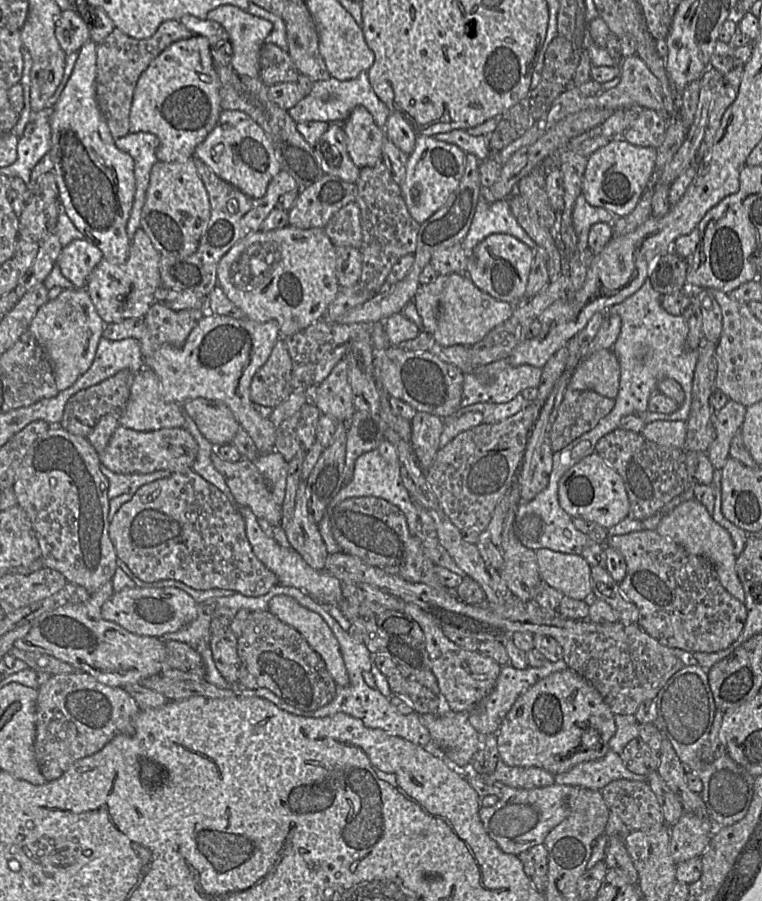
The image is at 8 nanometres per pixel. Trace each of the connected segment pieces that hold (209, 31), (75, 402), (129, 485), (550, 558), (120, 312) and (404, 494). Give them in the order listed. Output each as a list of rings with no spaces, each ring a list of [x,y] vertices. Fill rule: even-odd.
[[[184,15],[179,19],[194,35],[207,37],[215,67],[231,65],[232,47],[224,27],[213,20],[200,19],[193,15]]]
[[[121,370],[101,383],[78,392],[67,401],[59,426],[73,435],[87,438],[103,416],[121,415],[129,400],[133,380],[131,371]]]
[[[102,464],[100,469],[109,481],[108,497],[110,499],[122,494],[134,494],[142,486],[171,475],[171,472],[167,470],[147,474],[118,474],[104,467]]]
[[[541,548],[536,558],[541,580],[570,598],[593,599],[592,566],[581,555]]]
[[[141,227],[136,230],[130,241],[128,257],[125,262],[111,264],[107,260],[101,259],[89,275],[86,289],[105,325],[146,316],[154,303],[156,290],[162,285],[159,264],[160,255]]]
[[[378,449],[365,452],[356,459],[351,480],[338,491],[332,505],[334,507],[348,498],[365,496],[382,498],[397,506],[405,514],[409,522],[410,532],[420,537],[419,507],[401,480],[399,462],[387,462]]]

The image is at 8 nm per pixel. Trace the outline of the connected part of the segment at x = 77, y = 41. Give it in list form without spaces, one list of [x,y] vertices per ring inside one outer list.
[[[75,9],[63,11],[56,24],[55,36],[69,55],[90,40],[89,28]]]

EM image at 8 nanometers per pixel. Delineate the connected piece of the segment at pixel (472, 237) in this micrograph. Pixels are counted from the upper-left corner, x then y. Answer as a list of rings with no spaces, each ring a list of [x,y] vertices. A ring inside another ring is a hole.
[[[482,187],[471,226],[461,241],[461,246],[466,253],[470,253],[478,243],[494,233],[512,235],[533,250],[539,247],[519,225],[507,199],[490,203],[484,199],[483,194],[484,188]]]

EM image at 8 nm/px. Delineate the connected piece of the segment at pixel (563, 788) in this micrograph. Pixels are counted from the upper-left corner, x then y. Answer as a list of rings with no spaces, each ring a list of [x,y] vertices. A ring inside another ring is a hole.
[[[496,784],[501,788],[498,803],[481,807],[479,817],[487,834],[509,854],[518,855],[536,845],[543,844],[548,833],[569,815],[569,799],[576,791],[575,786],[552,784],[535,789],[513,788]]]

